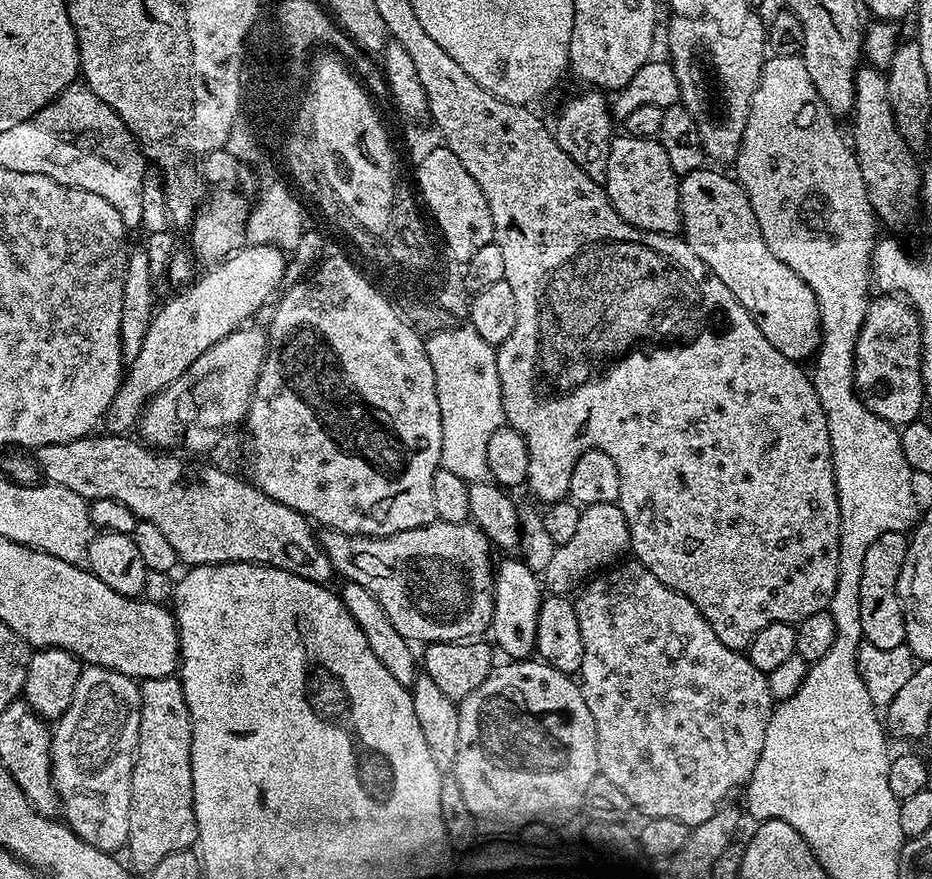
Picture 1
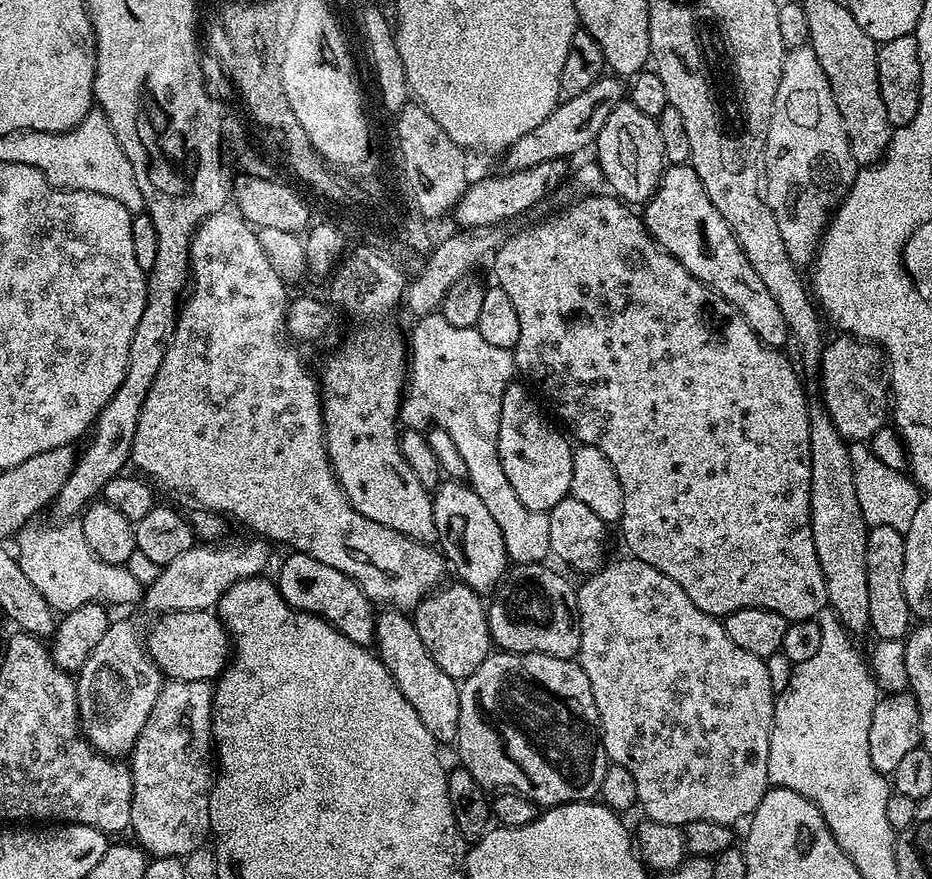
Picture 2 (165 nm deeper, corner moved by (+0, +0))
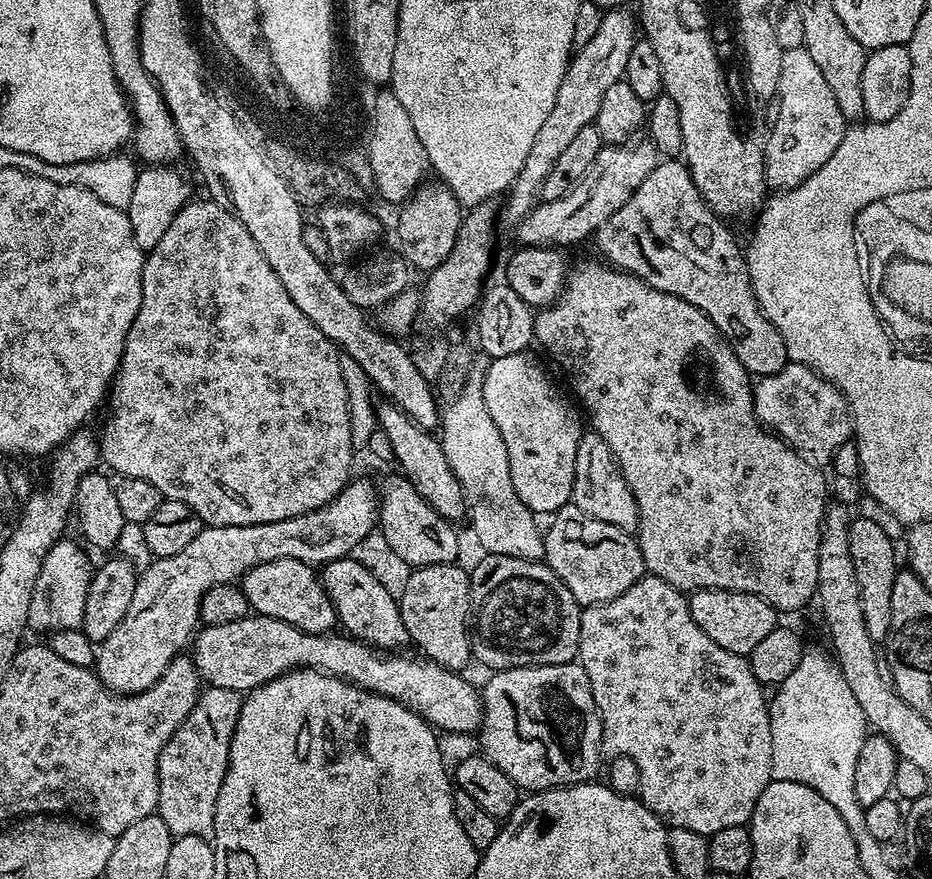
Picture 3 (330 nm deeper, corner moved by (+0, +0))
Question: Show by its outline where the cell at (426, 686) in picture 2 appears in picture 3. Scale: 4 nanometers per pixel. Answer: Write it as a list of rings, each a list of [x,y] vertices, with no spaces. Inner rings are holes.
[[[343,556],[323,565],[322,579],[330,602],[336,611],[339,627],[347,635],[371,644],[377,650],[404,650],[410,641],[406,626],[402,626],[400,605],[391,592],[362,561]]]

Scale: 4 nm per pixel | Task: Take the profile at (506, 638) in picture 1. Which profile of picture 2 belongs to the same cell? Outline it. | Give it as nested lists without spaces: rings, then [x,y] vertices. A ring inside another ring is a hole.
[[[449,479],[435,489],[432,509],[438,548],[447,567],[456,571],[455,579],[481,594],[487,594],[495,584],[497,587],[509,571],[510,561],[506,542],[502,542],[502,530],[498,530],[498,522],[494,522],[482,498],[467,483]]]

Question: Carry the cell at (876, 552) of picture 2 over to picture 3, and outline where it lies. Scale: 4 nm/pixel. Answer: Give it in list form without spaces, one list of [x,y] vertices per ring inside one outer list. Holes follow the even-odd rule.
[[[857,515],[849,523],[850,558],[854,558],[854,574],[858,574],[858,586],[862,598],[862,618],[866,620],[866,631],[870,638],[877,642],[888,639],[890,630],[890,594],[894,594],[894,578],[898,571],[896,565],[897,545],[878,526],[878,522],[870,522],[870,518]]]

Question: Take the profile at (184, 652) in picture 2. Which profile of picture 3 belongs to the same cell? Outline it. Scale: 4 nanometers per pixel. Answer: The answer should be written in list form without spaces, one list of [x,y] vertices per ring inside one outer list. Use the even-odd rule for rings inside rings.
[[[249,614],[241,620],[222,622],[201,627],[195,633],[190,644],[190,655],[196,672],[205,685],[213,688],[225,688],[241,694],[247,694],[254,688],[260,688],[266,682],[278,678],[284,672],[291,672],[297,668],[314,668],[317,672],[326,672],[330,676],[337,676],[339,680],[350,680],[359,688],[367,692],[377,692],[386,698],[405,704],[411,712],[417,712],[427,724],[444,732],[472,732],[480,726],[482,715],[482,696],[465,677],[458,672],[451,672],[449,668],[438,666],[427,658],[415,660],[408,654],[381,654],[371,644],[364,644],[347,634],[325,634],[315,636],[309,632],[298,630],[286,622],[278,622],[269,616]]]

